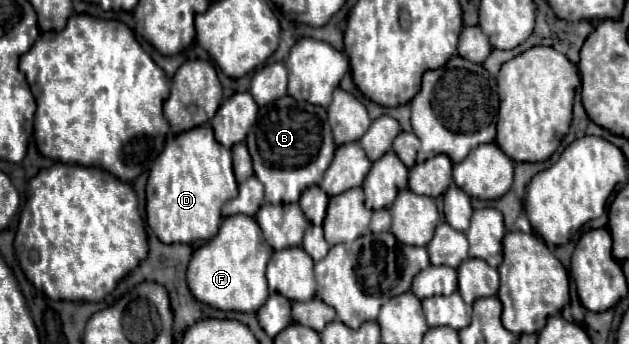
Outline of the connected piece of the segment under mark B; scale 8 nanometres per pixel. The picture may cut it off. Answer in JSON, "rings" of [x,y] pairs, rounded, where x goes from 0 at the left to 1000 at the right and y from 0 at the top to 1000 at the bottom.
{"rings":[[[463,276],[412,317],[409,352],[393,392],[393,427],[405,509],[421,538],[421,584],[431,584],[434,596],[472,590],[482,549],[504,538],[514,520],[514,503],[533,445],[520,323],[485,294],[472,294]]]}

